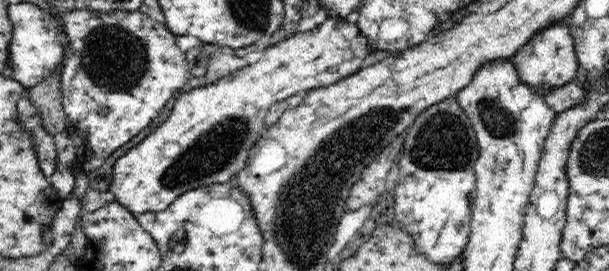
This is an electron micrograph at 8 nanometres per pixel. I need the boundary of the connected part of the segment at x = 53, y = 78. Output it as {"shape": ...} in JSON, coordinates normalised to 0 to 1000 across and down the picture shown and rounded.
{"shape":[[[103,214],[87,273],[71,288],[51,332],[51,358],[61,376],[76,487],[89,498],[108,483],[110,465],[108,421],[100,380],[100,288],[107,247],[105,229]]]}

